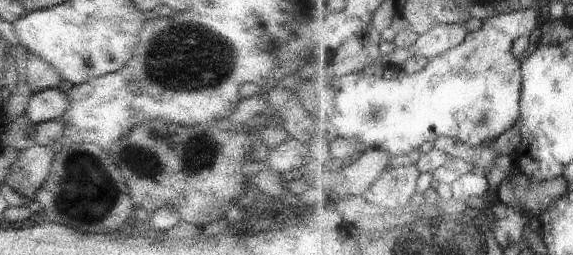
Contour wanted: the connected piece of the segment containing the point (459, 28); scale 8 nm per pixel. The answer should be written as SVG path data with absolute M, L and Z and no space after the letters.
M465 24L438 25L422 34L414 43L414 55L426 55L431 60L466 41L471 31Z

